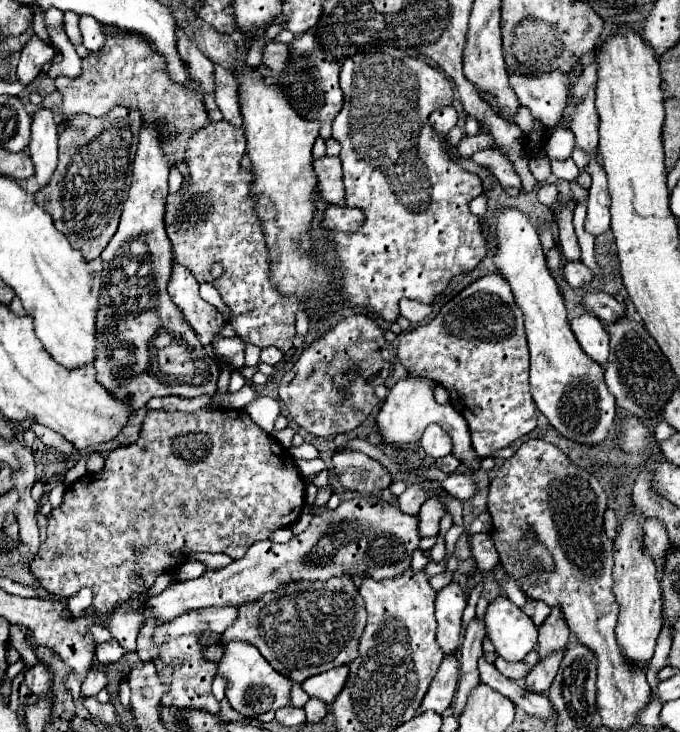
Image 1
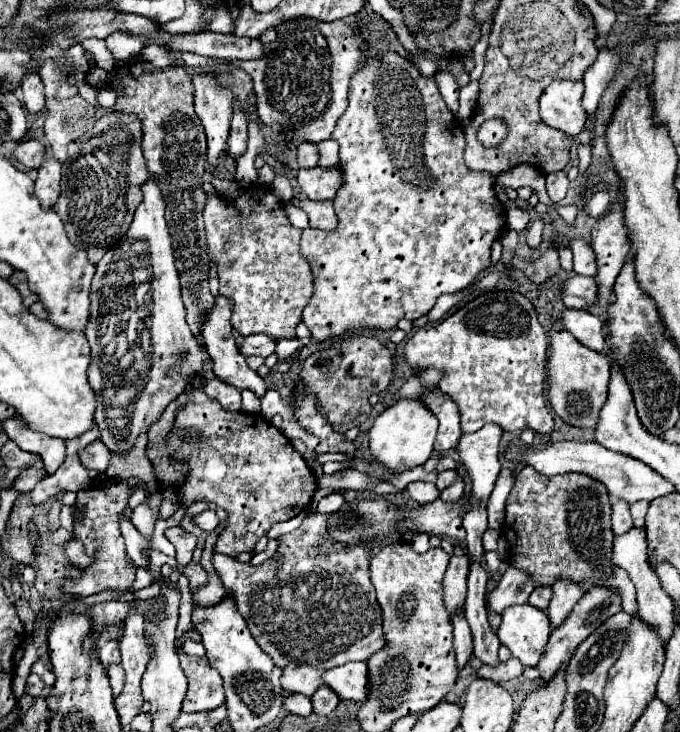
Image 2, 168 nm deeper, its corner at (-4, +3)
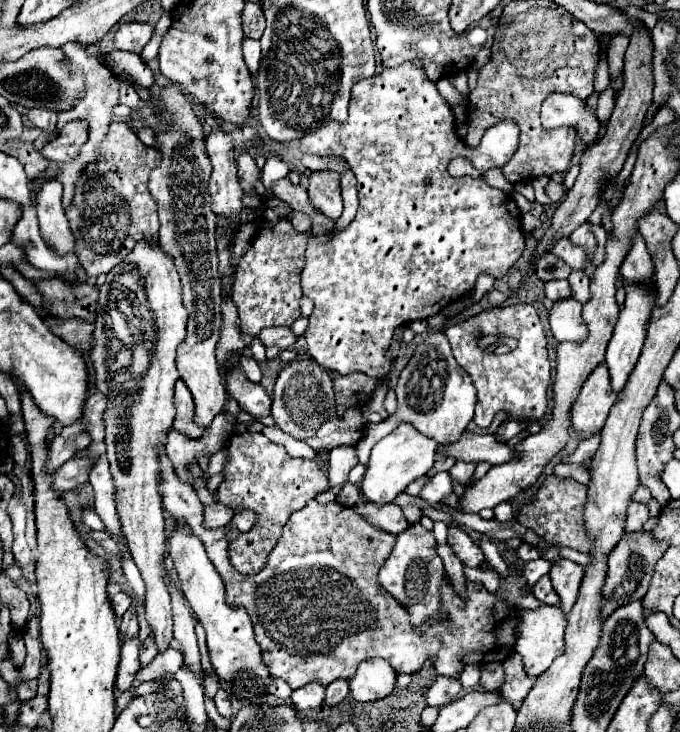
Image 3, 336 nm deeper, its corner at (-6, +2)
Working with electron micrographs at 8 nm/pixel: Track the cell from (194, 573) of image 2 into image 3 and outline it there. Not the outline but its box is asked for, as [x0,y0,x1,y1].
[168,528,272,704]

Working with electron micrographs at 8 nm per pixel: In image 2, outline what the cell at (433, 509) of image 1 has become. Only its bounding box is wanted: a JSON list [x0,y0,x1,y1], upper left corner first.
[440,475,464,503]

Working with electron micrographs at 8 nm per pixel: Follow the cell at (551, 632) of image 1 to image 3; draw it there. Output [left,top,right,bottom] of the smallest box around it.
[550,560,584,614]

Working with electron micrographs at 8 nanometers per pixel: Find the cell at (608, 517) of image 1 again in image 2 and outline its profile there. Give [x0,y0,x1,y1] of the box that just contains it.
[612,501,634,535]

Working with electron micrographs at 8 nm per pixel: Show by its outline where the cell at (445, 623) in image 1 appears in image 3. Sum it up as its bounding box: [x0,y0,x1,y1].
[448,526,484,566]

